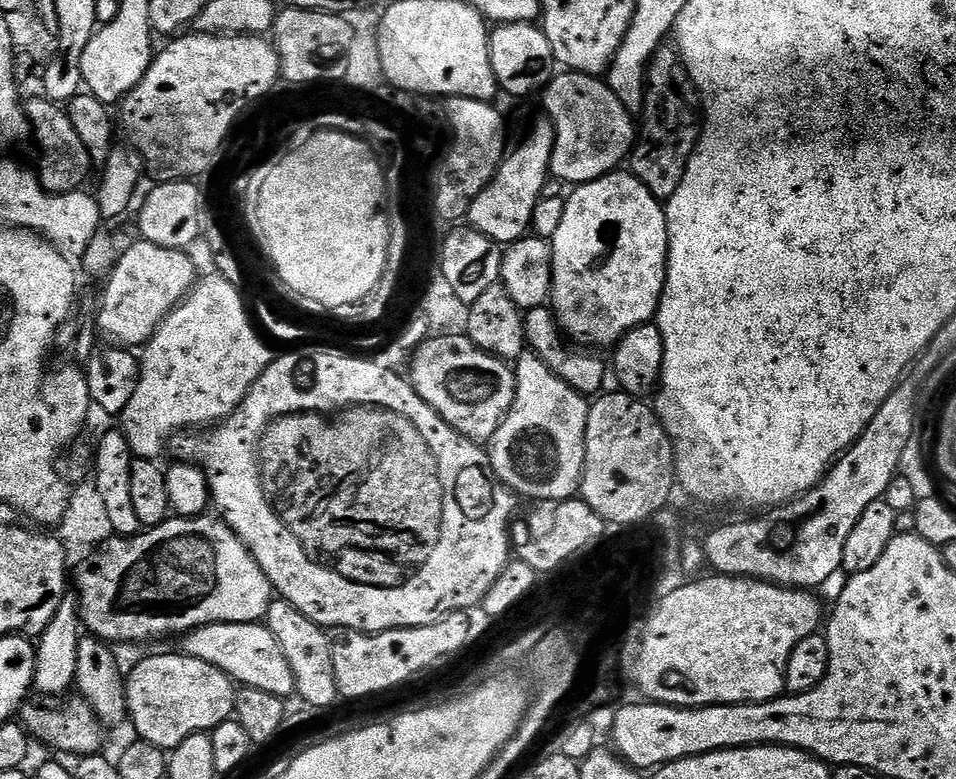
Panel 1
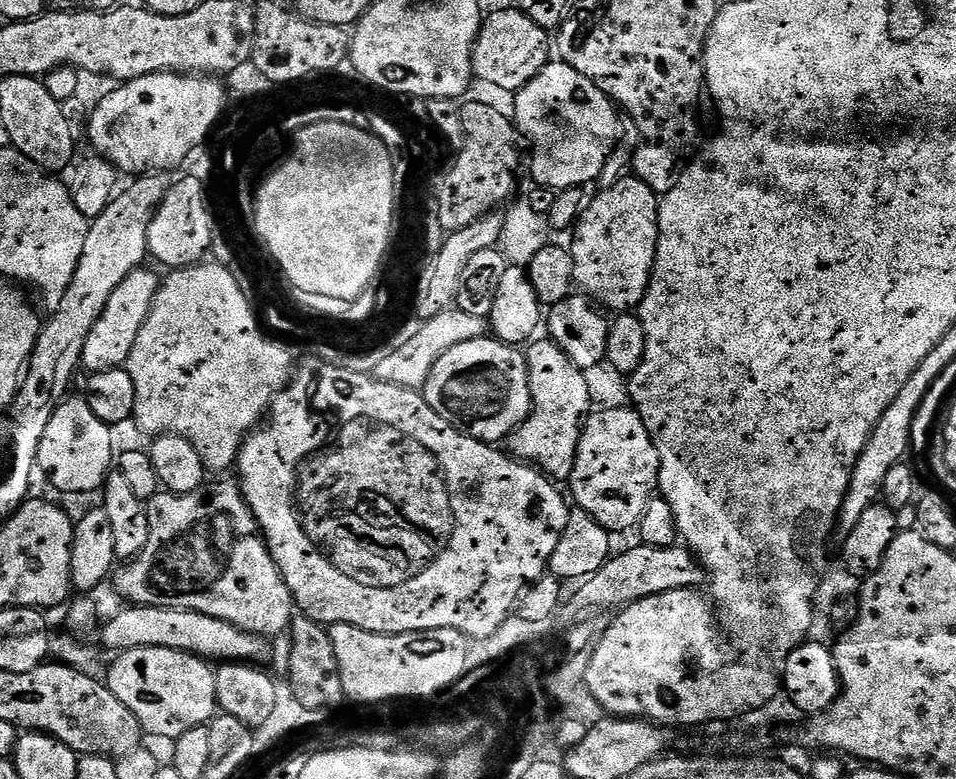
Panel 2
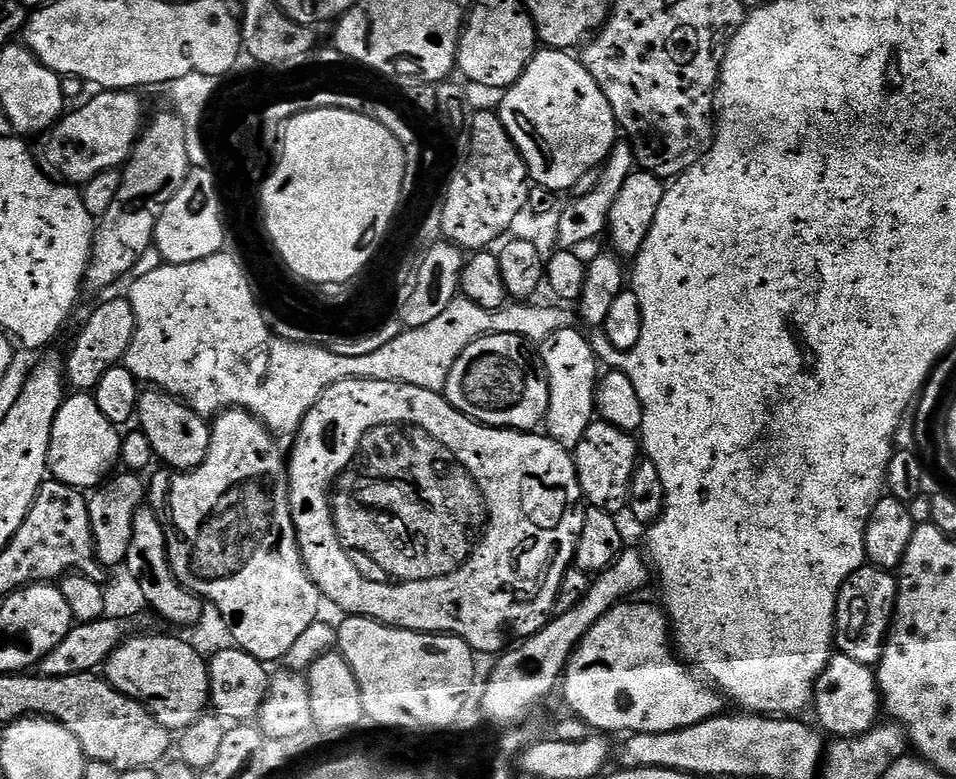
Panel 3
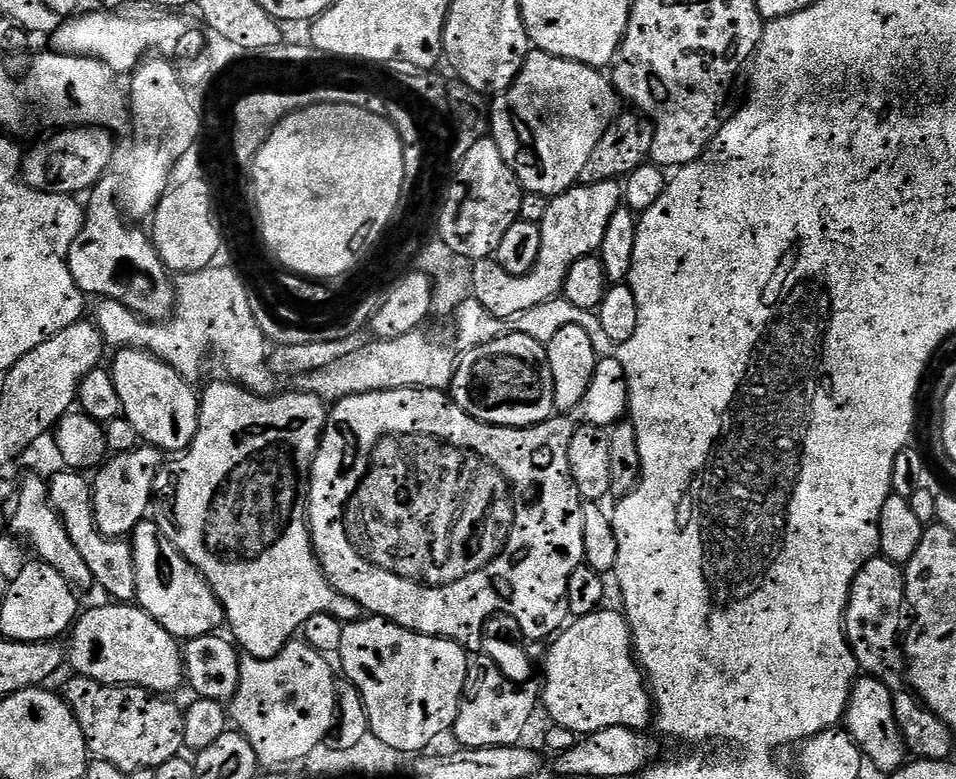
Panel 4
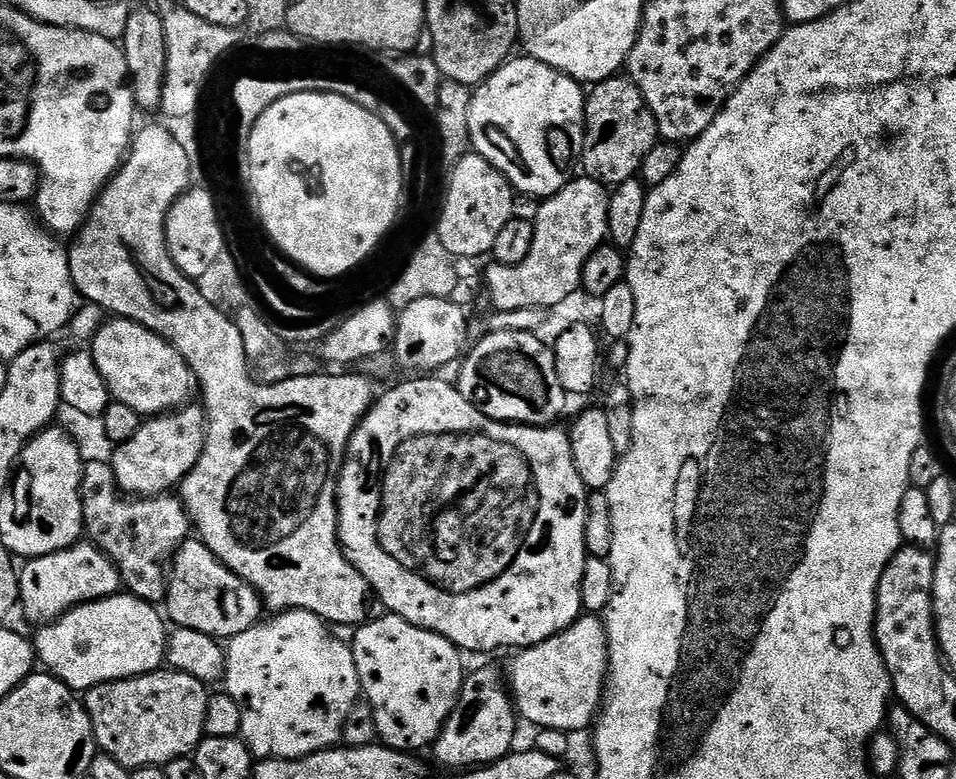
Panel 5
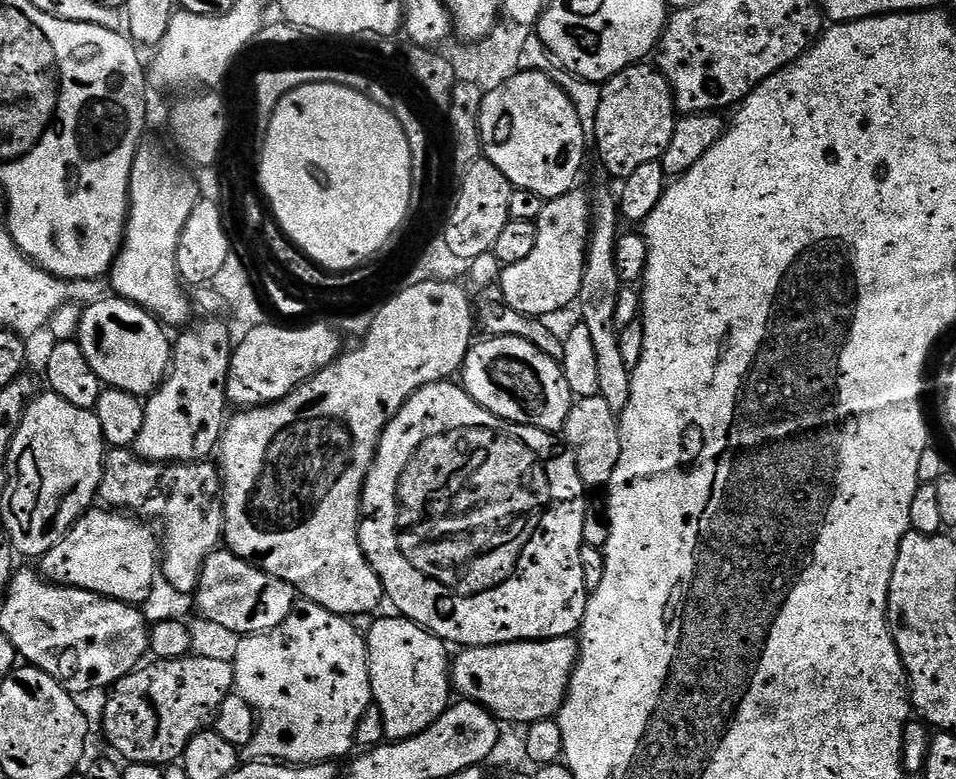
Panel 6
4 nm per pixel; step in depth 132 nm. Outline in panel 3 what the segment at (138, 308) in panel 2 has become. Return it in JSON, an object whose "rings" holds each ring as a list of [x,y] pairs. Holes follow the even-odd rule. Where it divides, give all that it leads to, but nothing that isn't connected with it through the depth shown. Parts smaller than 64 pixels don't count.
{"rings":[[[126,298],[108,300],[100,304],[88,316],[88,321],[80,328],[72,349],[66,352],[66,380],[77,393],[87,393],[98,386],[102,374],[106,370],[117,367],[128,352],[130,342],[134,338],[134,312],[132,304]]]}

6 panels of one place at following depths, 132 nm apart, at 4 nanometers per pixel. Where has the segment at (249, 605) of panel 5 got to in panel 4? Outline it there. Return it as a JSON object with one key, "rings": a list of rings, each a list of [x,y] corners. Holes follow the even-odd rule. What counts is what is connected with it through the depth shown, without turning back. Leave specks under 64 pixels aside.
{"rings":[[[145,518],[135,532],[131,533],[130,543],[136,566],[136,600],[139,607],[149,612],[177,641],[187,642],[199,636],[213,635],[219,629],[216,627],[225,623],[224,607],[208,585],[207,578],[178,550],[175,539],[165,529],[164,532],[152,518]]]}

